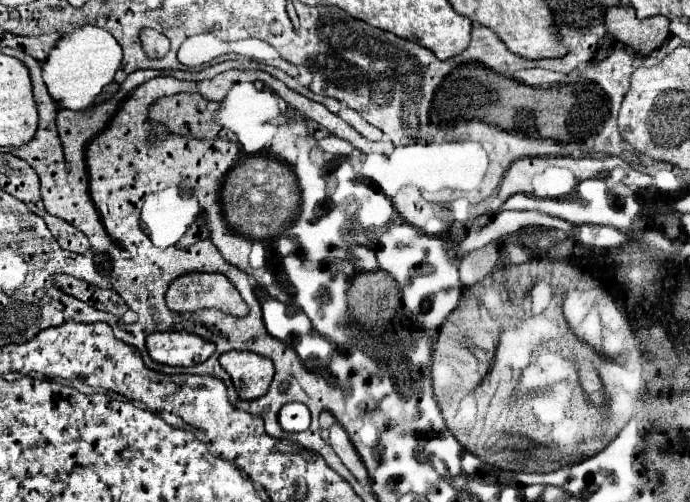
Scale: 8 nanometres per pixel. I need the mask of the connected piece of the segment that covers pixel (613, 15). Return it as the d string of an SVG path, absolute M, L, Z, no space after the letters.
M631 6L609 8L605 16L605 28L615 40L623 42L635 54L647 56L669 38L669 18L653 16L649 20L637 20Z

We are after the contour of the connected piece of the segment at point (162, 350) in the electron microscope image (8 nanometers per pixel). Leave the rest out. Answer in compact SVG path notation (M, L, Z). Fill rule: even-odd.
M151 332L145 344L151 360L167 366L193 366L195 358L205 362L215 352L213 342L191 332Z

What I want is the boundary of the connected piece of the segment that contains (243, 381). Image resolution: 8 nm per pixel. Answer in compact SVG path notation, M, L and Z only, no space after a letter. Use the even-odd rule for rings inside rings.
M225 352L219 356L221 366L233 378L233 384L243 400L261 398L273 380L273 362L253 352Z

